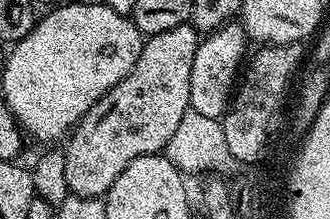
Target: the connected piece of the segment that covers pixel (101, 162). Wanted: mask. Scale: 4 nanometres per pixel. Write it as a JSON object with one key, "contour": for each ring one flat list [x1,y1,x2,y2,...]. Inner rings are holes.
{"contour":[[192,24,171,27,171,31,163,31,148,38,141,46,135,67,131,67,128,75,110,93,100,97,91,111,87,111,87,115,73,126,63,145,66,187,72,196,104,198,111,183,123,175,123,167,127,167,127,163,135,163,135,159,152,153,160,154,164,150,176,127,182,122,184,113,190,109,191,63,195,63,198,44,199,33]]}

